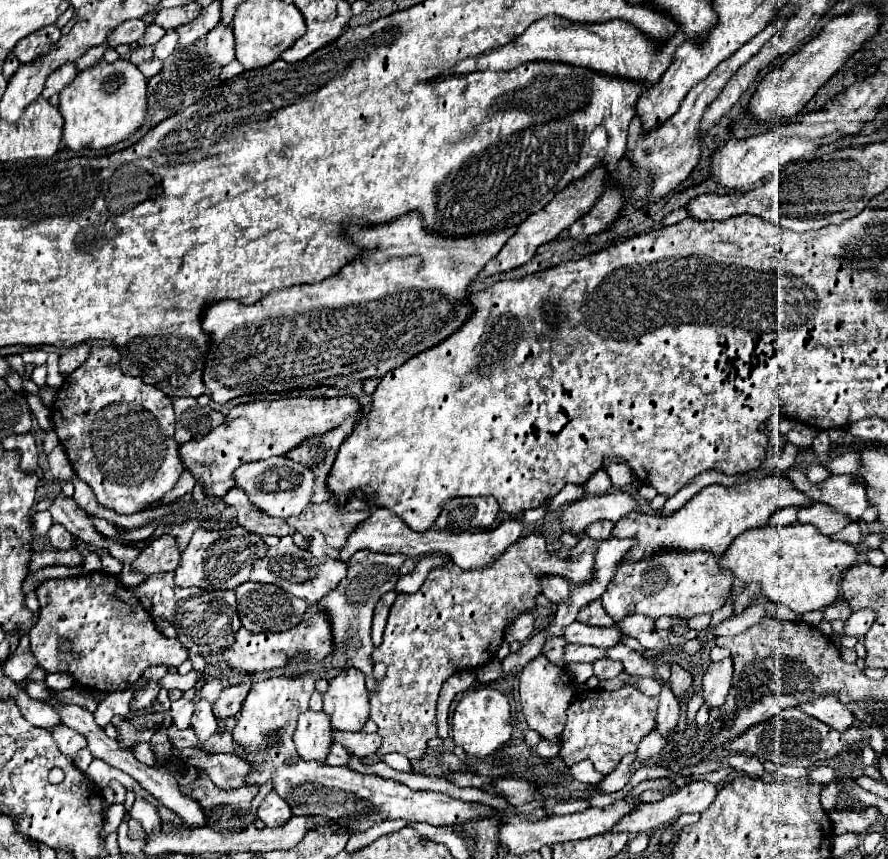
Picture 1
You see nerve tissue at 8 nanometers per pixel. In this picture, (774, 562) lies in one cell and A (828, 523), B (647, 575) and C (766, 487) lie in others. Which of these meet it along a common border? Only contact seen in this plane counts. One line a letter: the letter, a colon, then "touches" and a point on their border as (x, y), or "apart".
A: touches (815, 528)
B: touches (732, 575)
C: touches (740, 534)

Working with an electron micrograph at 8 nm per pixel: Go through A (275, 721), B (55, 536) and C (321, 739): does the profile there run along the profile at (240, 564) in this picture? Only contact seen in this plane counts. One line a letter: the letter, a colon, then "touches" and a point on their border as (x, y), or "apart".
A: apart
B: apart
C: apart

